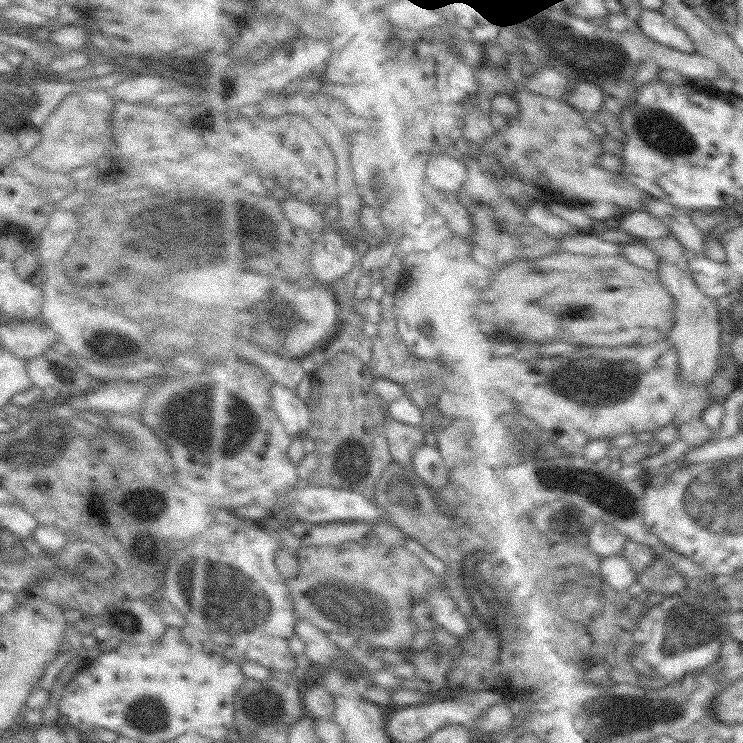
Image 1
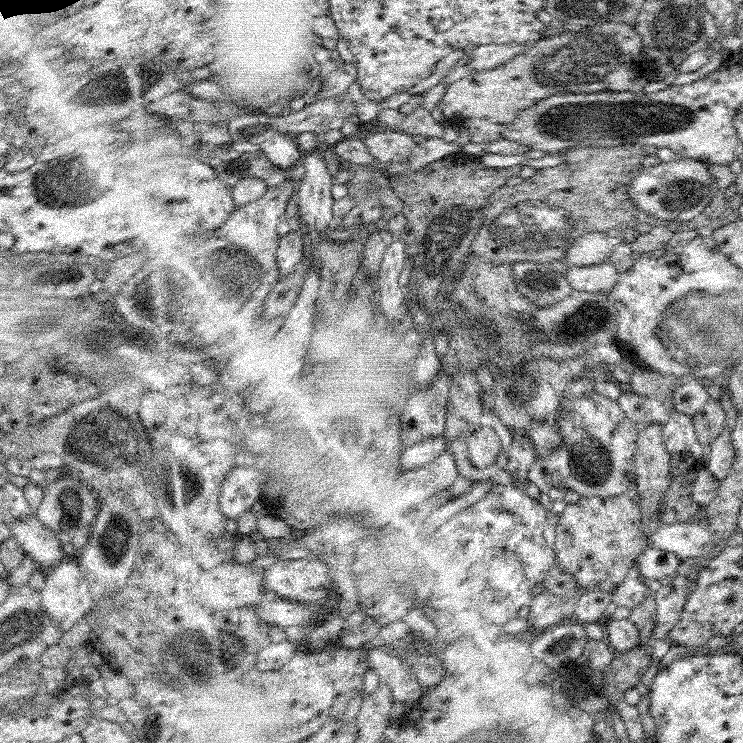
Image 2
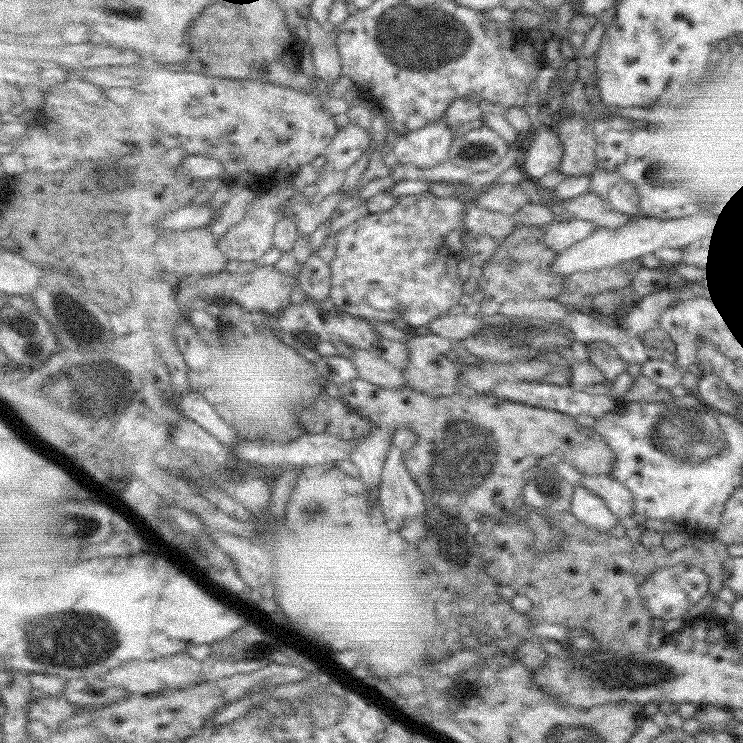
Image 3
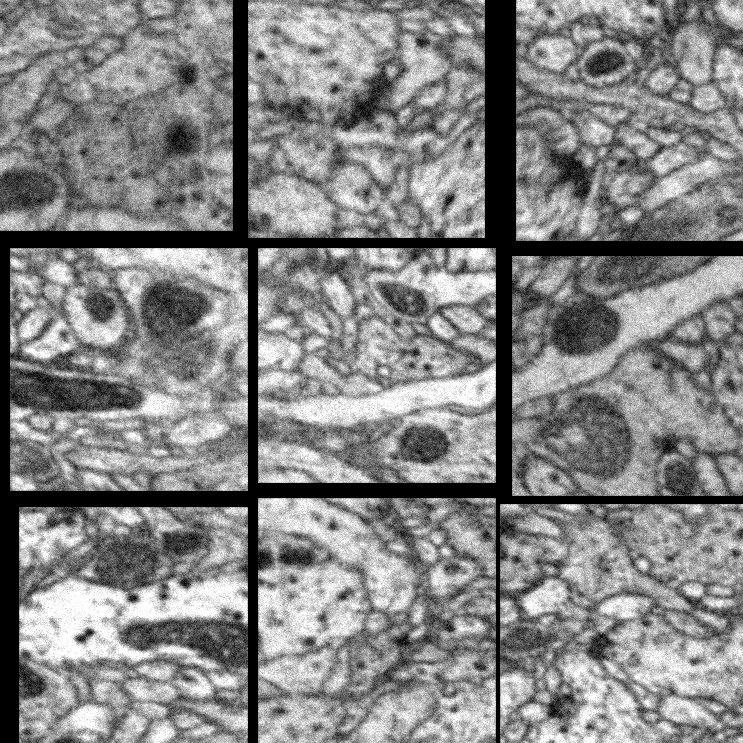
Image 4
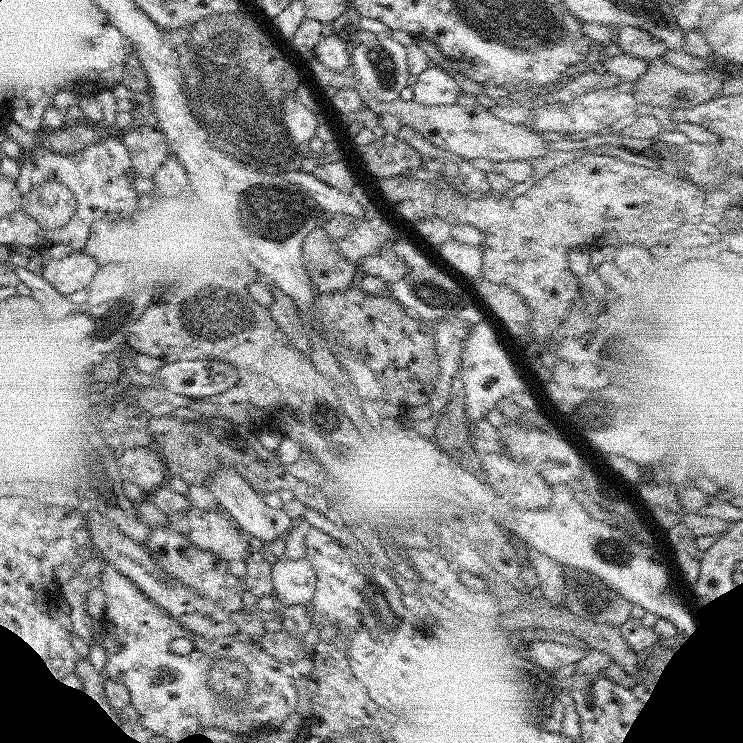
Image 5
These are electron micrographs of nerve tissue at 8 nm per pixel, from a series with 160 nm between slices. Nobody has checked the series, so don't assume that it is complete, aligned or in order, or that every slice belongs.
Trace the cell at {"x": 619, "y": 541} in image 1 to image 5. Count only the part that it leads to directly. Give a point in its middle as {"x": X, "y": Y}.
{"x": 68, "y": 275}

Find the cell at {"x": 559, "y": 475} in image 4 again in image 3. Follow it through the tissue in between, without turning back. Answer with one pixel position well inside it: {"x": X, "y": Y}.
{"x": 401, "y": 498}

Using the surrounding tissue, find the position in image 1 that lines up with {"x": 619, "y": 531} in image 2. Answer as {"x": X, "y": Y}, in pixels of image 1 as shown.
{"x": 655, "y": 310}

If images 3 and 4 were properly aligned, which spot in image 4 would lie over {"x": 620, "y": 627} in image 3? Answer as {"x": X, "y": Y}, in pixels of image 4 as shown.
{"x": 732, "y": 584}

